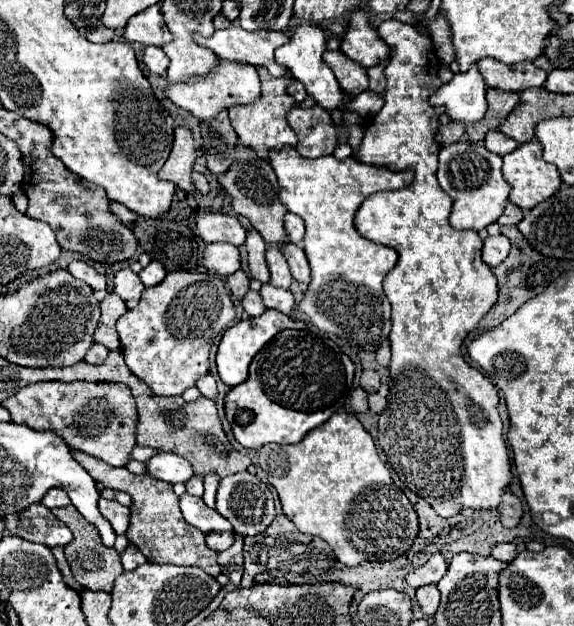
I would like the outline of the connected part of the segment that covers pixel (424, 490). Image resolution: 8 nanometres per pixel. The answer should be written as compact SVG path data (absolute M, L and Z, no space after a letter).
M395 19L383 21L377 31L385 43L393 47L391 61L385 67L385 105L368 121L363 141L353 157L361 163L379 165L393 171L415 171L411 185L399 191L379 191L369 195L355 213L355 227L365 239L393 247L399 253L395 269L383 281L383 291L392 307L392 329L389 335L392 356L389 365L391 377L387 381L387 407L379 415L377 441L405 487L423 497L441 517L451 517L467 507L497 509L501 495L511 481L509 451L503 441L503 423L497 413L499 395L491 379L487 379L481 371L469 367L461 355L463 339L471 329L477 327L481 317L485 317L485 313L497 301L497 279L491 267L481 259L483 241L477 231L455 231L449 225L453 203L435 177L437 153L441 149L441 145L435 141L435 135L439 129L439 115L445 109L431 107L427 103L429 95L441 87L441 81L437 77L439 59L435 55L433 43L413 25L405 25Z

